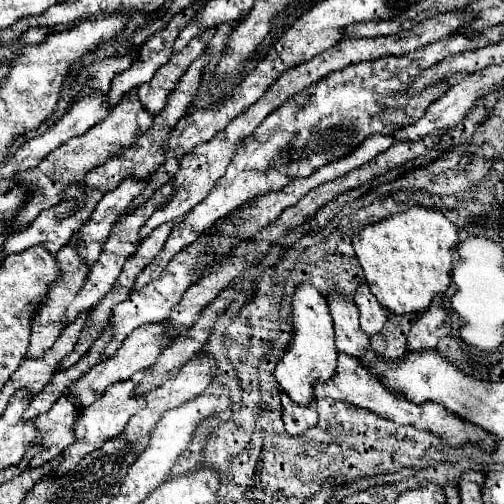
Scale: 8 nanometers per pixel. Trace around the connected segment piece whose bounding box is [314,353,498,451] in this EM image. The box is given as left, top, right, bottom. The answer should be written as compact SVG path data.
M344 353L338 355L336 375L334 375L332 379L328 379L328 383L316 385L316 387L314 387L314 395L316 395L316 399L320 399L320 397L342 399L342 401L354 403L354 405L358 405L358 407L370 409L370 411L374 411L376 415L386 417L386 419L390 419L390 421L394 421L394 423L398 423L398 425L414 425L414 427L418 427L418 429L432 431L432 433L440 435L446 445L452 445L452 447L462 445L462 443L466 443L466 441L478 441L478 443L482 443L482 447L484 447L486 451L490 451L492 445L498 441L496 435L492 435L492 433L488 433L488 431L484 431L484 429L480 429L480 427L476 427L476 425L472 425L472 423L468 423L468 421L464 421L464 419L448 413L442 405L436 405L436 403L420 403L420 405L416 405L416 403L408 401L404 395L390 393L376 375L372 375L368 369L364 369L364 367L358 363L358 359L352 359L350 355L344 355Z

